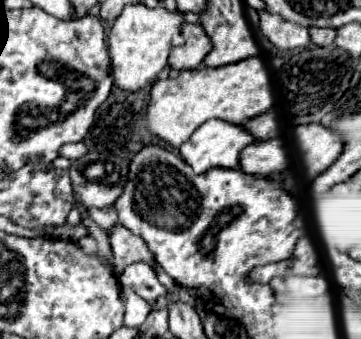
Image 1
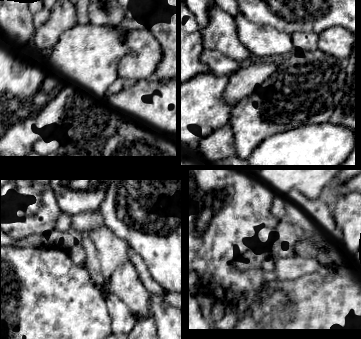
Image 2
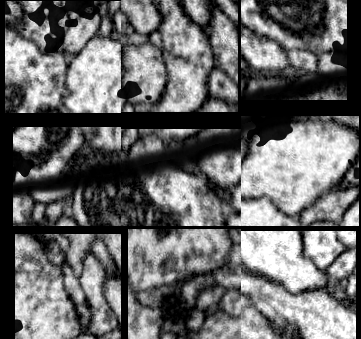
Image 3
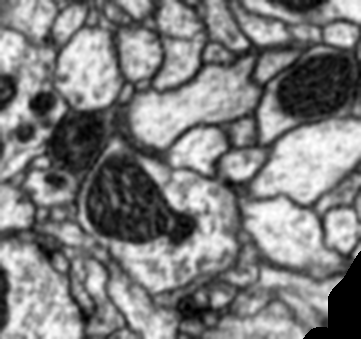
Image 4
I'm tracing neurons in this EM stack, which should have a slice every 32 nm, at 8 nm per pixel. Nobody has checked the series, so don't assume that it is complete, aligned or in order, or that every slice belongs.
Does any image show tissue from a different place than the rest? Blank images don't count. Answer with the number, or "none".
none

